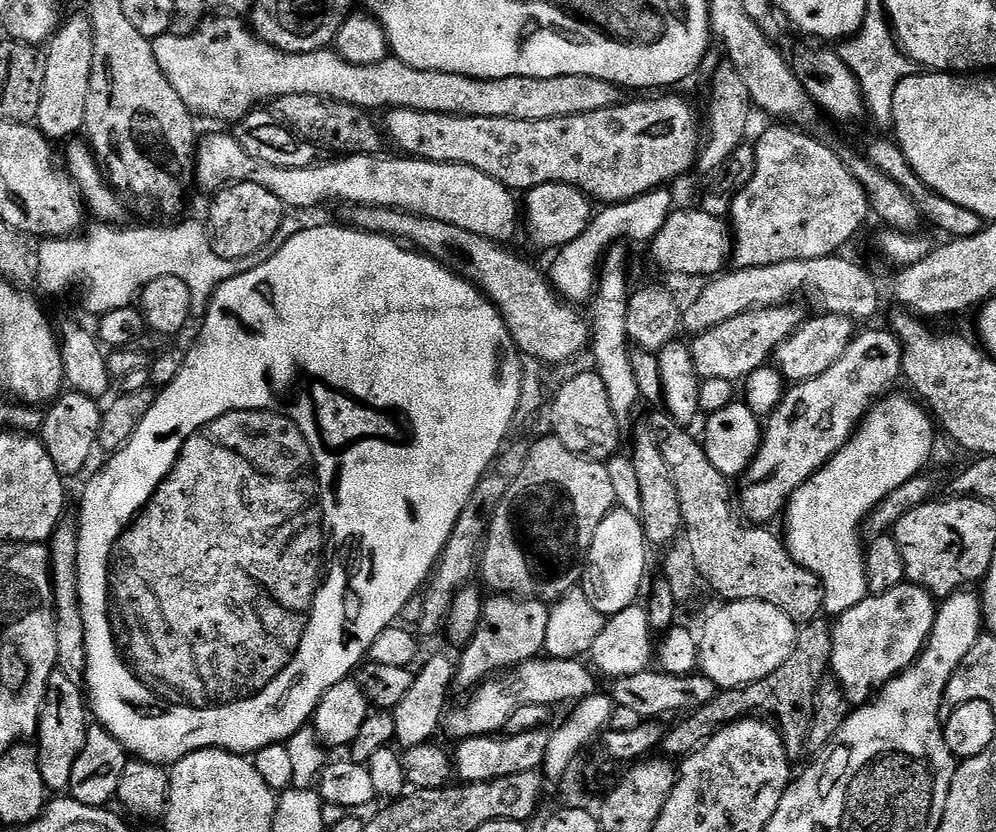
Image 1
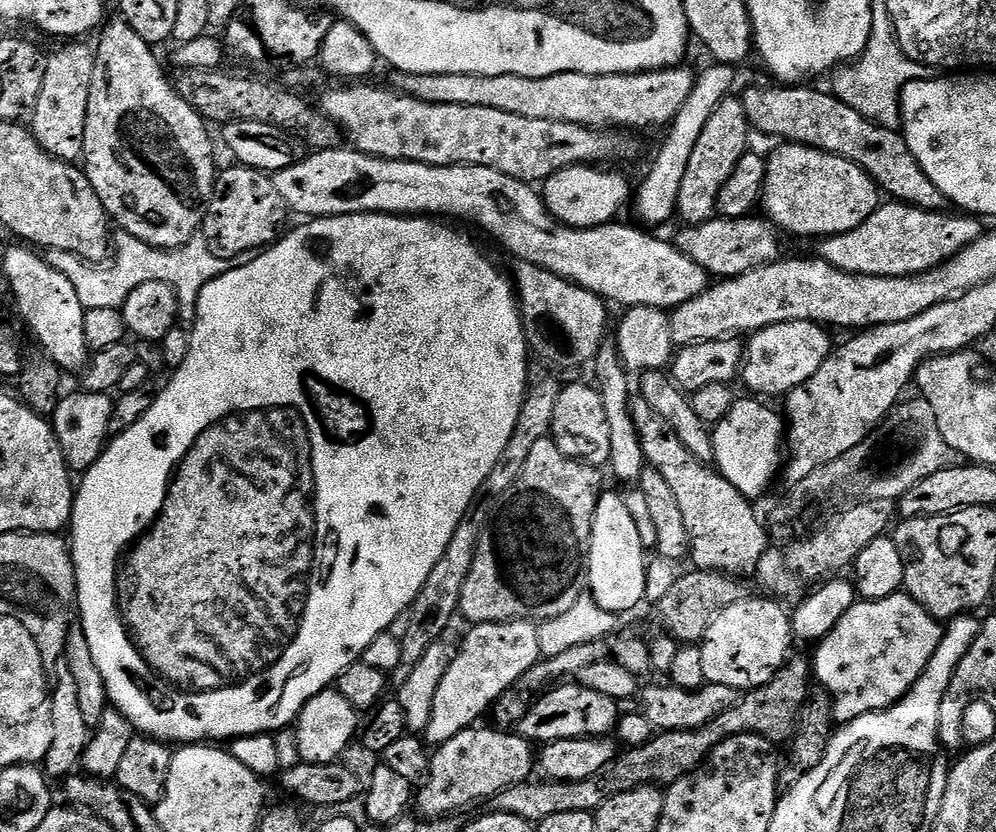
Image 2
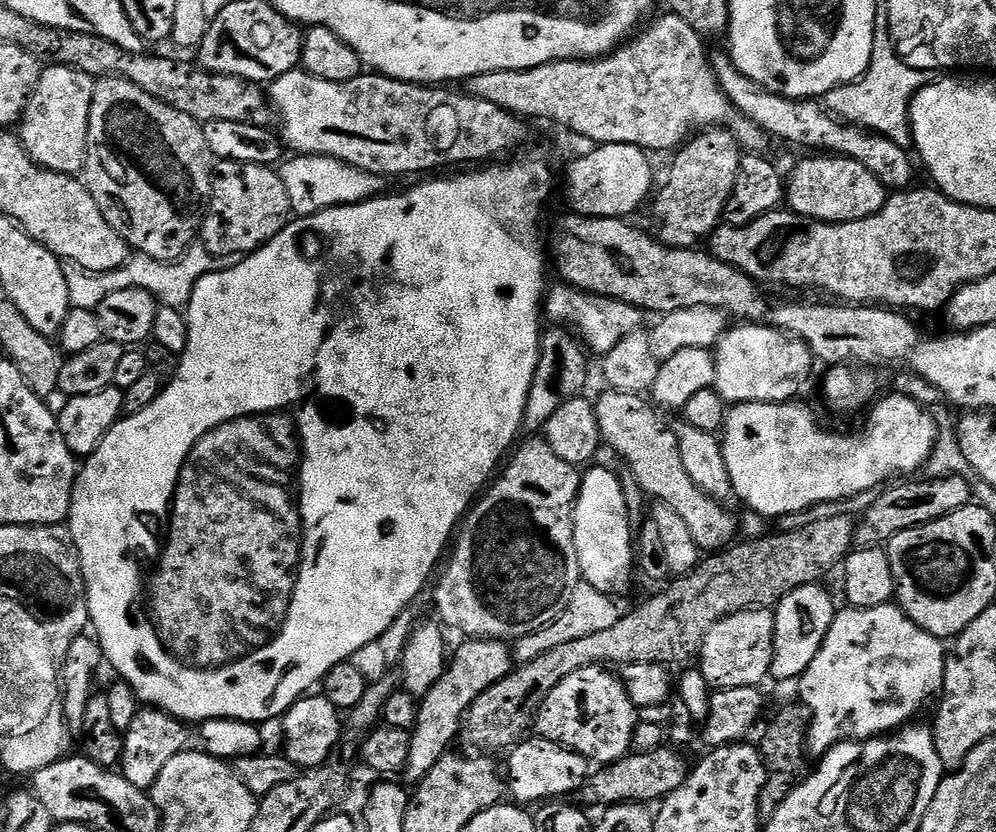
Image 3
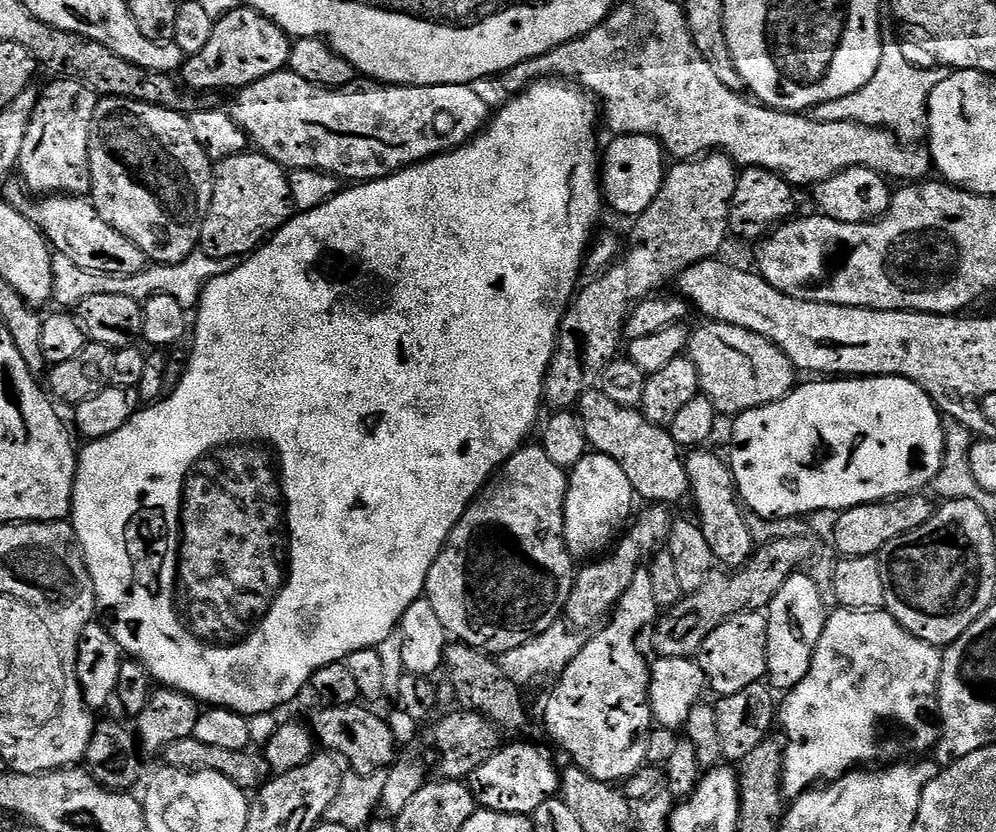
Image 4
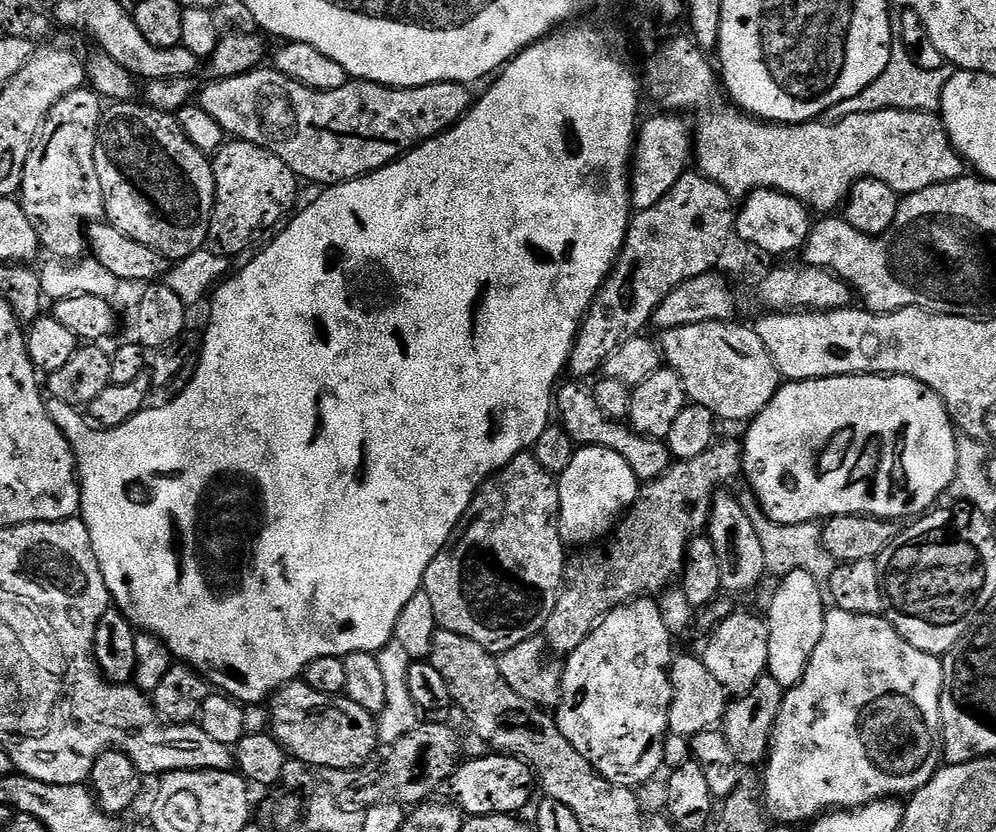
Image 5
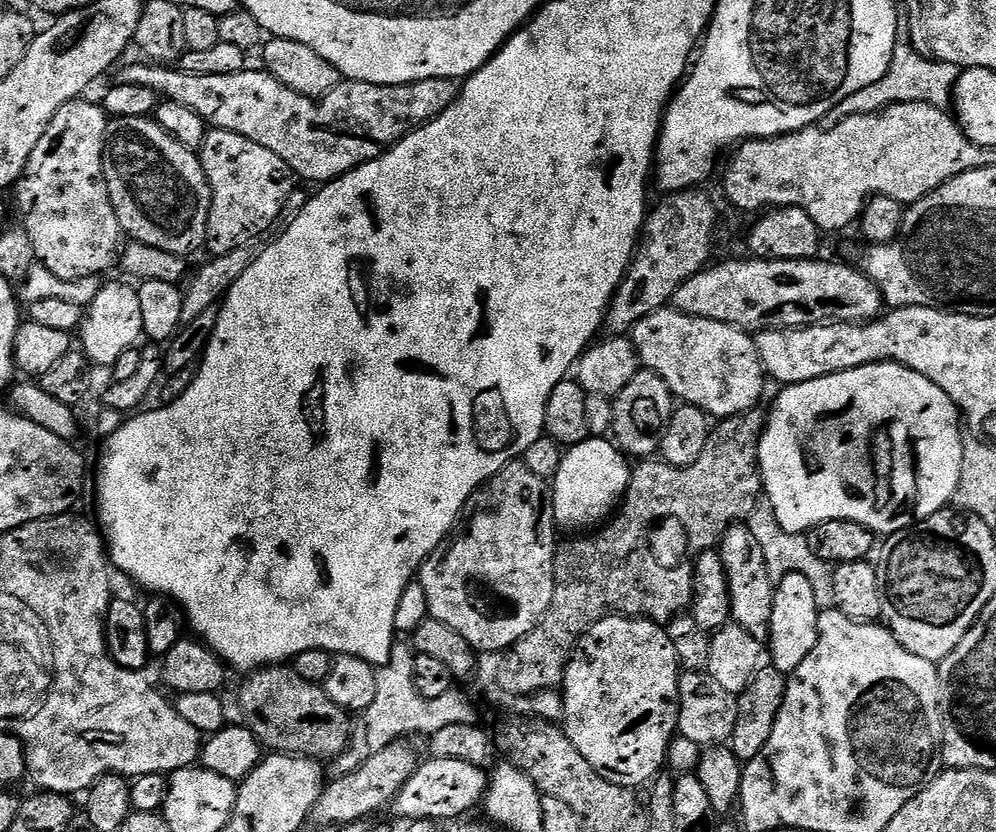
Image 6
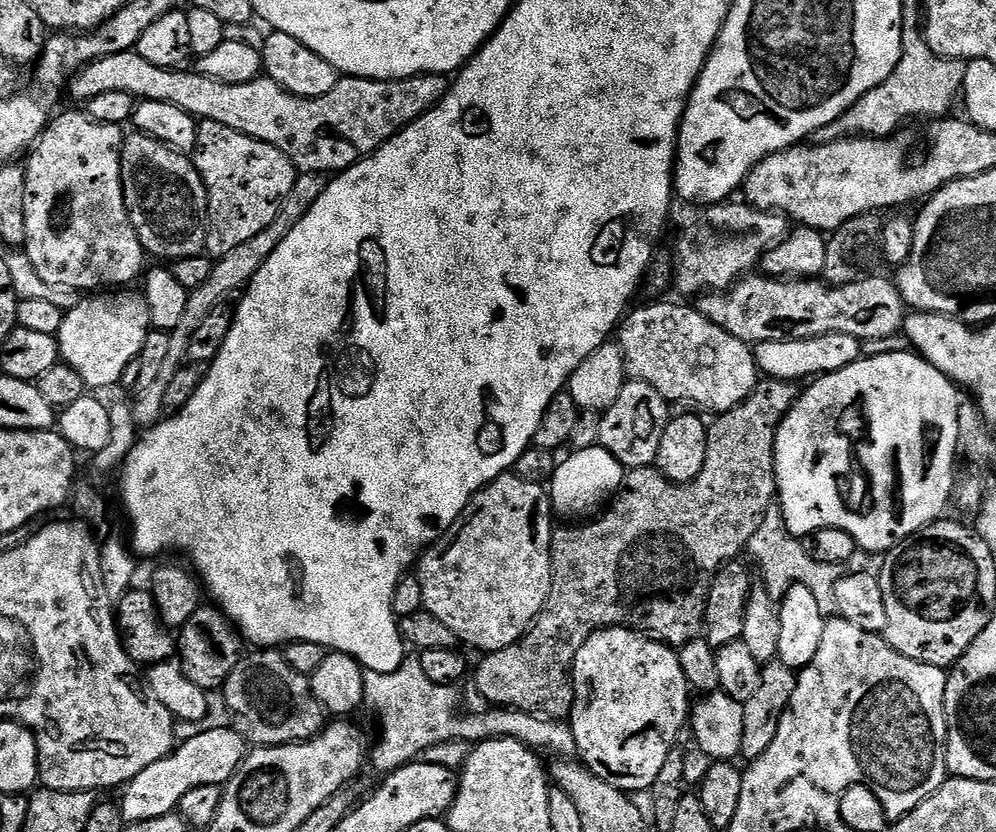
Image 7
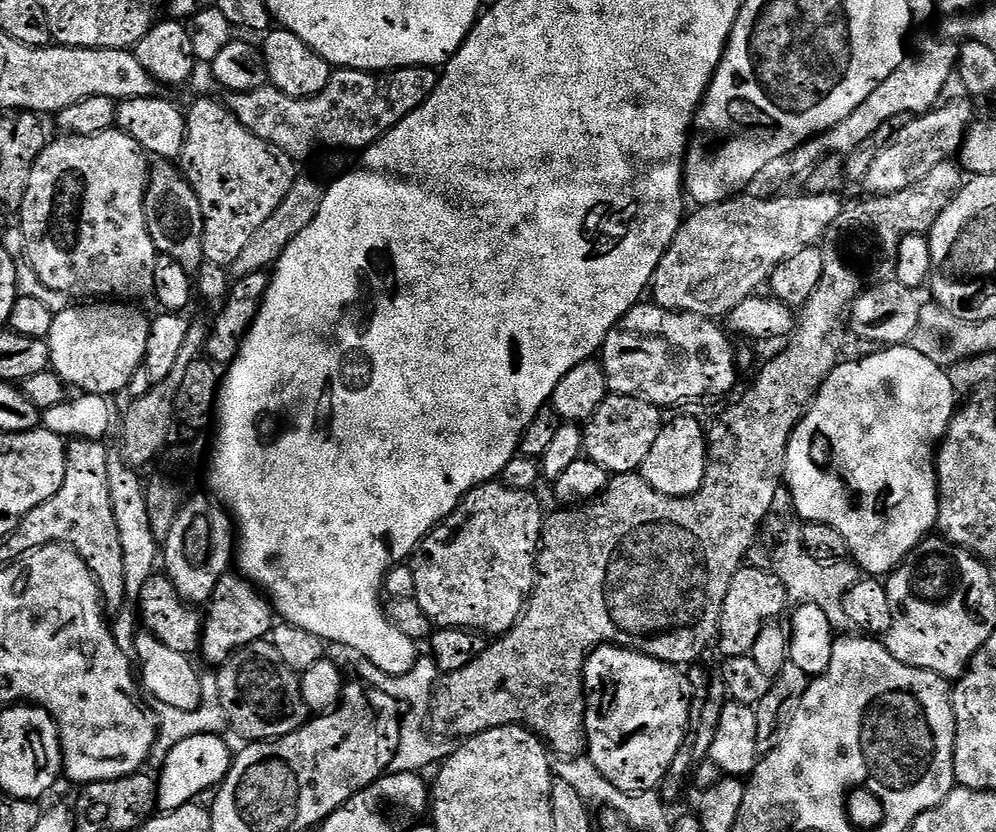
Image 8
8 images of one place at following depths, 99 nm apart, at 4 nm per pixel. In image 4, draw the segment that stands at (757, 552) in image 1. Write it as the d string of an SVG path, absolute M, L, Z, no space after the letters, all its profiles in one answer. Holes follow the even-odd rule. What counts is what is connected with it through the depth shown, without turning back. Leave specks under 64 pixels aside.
M599 390L582 394L578 405L578 415L586 430L589 445L599 455L614 458L622 466L622 474L630 482L633 493L644 502L656 506L673 506L683 496L689 495L688 475L682 459L682 449L674 442L668 428L660 428L650 422L639 407L627 408L611 398L606 398Z

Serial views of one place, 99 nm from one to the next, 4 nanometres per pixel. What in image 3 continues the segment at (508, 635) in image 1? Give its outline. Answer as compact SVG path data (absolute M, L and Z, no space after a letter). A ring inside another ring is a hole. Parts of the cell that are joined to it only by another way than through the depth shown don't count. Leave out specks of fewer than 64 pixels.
M468 638L463 641L460 649L451 653L448 667L445 668L442 678L434 682L434 686L419 701L420 710L416 724L411 728L410 758L404 767L403 775L409 776L412 782L419 782L438 766L443 756L449 755L448 748L457 743L464 716L470 706L490 686L502 682L514 670L514 652L502 640L478 640Z

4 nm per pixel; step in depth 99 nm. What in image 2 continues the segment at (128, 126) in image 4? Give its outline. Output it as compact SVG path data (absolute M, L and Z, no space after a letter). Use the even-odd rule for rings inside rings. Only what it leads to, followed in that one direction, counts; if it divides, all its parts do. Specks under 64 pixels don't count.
M109 19L99 29L100 41L94 44L96 61L94 62L94 78L90 78L90 102L86 106L82 170L88 175L90 186L94 186L94 194L98 194L102 206L108 211L109 221L119 231L134 234L134 238L155 248L180 248L186 242L193 240L201 231L204 223L204 209L208 207L208 200L212 196L212 187L216 184L218 167L216 168L216 156L212 153L212 136L208 133L209 125L204 117L196 113L194 106L190 106L190 102L186 102L178 95L173 81L164 77L164 68L160 65L159 58L152 53L155 52L153 45L146 43L139 34L134 34L134 30L124 19L115 19Z

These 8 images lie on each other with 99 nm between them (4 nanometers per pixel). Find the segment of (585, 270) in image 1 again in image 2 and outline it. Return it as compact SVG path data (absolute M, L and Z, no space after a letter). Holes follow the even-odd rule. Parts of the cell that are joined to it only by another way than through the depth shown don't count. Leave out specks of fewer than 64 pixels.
M711 63L701 73L698 72L694 87L691 88L690 97L682 104L682 109L672 119L672 123L665 131L665 138L659 148L650 172L643 180L640 188L634 194L633 206L640 216L641 223L662 224L673 219L676 213L678 193L681 189L683 175L694 152L695 143L698 142L702 129L706 126L707 119L717 108L718 102L722 101L732 91L736 82L737 67L731 64Z

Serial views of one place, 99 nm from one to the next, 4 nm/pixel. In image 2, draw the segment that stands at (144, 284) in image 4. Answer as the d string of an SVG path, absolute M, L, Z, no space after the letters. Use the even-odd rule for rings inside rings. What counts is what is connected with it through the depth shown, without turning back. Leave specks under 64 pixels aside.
M122 231L115 233L114 251L107 266L93 266L69 252L48 252L46 259L54 270L58 270L58 274L64 274L70 280L78 294L78 302L82 302L85 310L123 309L126 298L130 298L130 290L142 286L142 282L166 282L166 286L174 290L180 311L178 320L184 326L196 322L196 303L200 291L214 278L226 274L230 267L229 260L215 256L203 238L193 238L180 248L155 248L134 238L134 234Z

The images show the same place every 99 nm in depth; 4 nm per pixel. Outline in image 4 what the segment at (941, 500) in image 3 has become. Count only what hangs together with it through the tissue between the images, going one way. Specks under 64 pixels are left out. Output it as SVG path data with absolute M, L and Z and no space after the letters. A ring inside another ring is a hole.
M924 494L896 496L892 500L877 500L874 504L845 508L835 517L830 528L833 546L840 551L841 557L876 556L891 540L910 530L918 530L918 526L922 526L932 517L934 504L931 504L926 497Z

